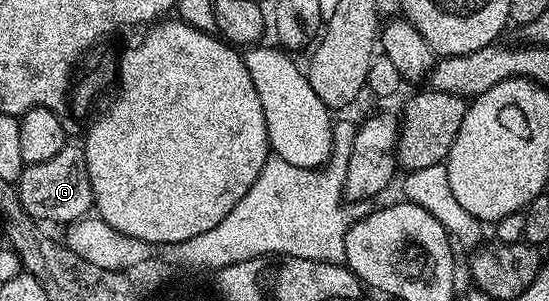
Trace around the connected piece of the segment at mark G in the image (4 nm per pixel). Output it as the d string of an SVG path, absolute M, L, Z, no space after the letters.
M69 143L64 149L57 151L53 159L26 166L17 182L17 196L23 210L39 223L70 223L88 216L92 212L95 196L82 148L78 144Z

